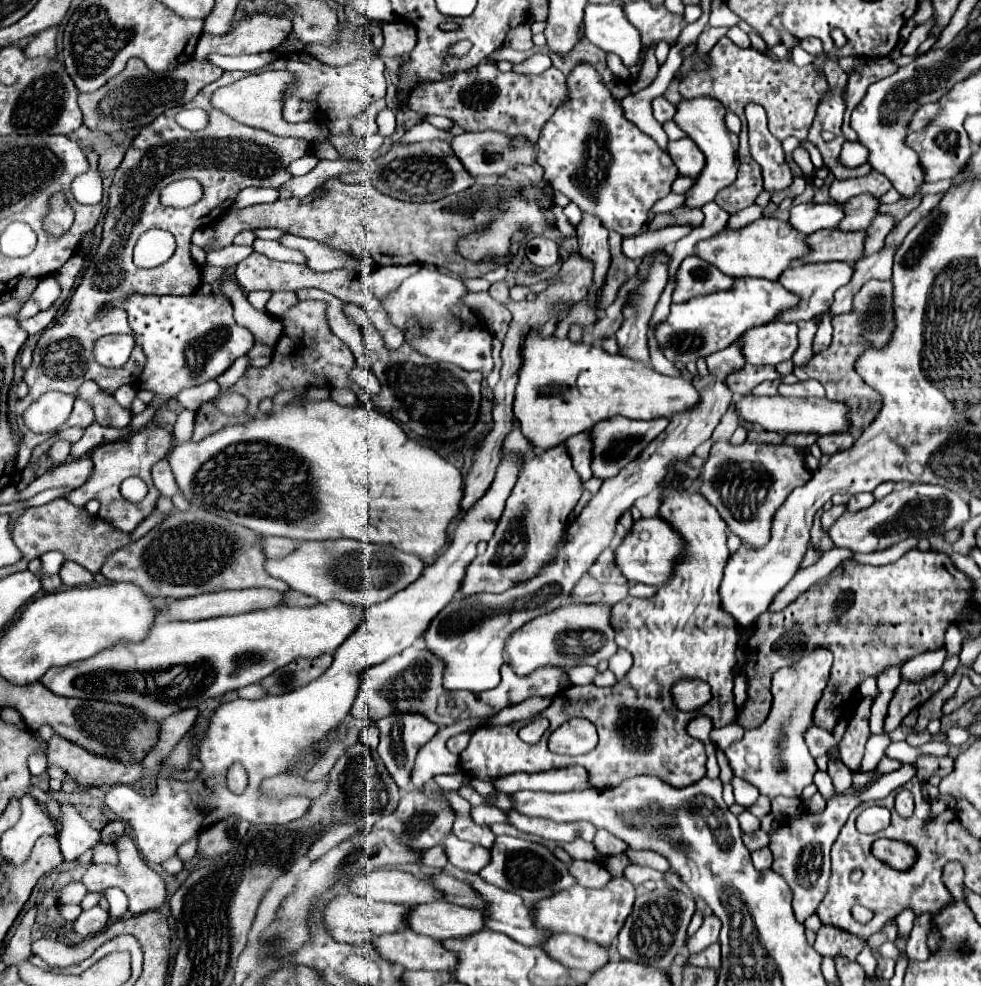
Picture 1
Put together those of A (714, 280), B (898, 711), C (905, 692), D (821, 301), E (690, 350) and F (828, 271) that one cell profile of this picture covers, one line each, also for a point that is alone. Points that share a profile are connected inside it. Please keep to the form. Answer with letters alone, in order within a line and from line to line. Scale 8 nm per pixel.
A
B C
D F
E

